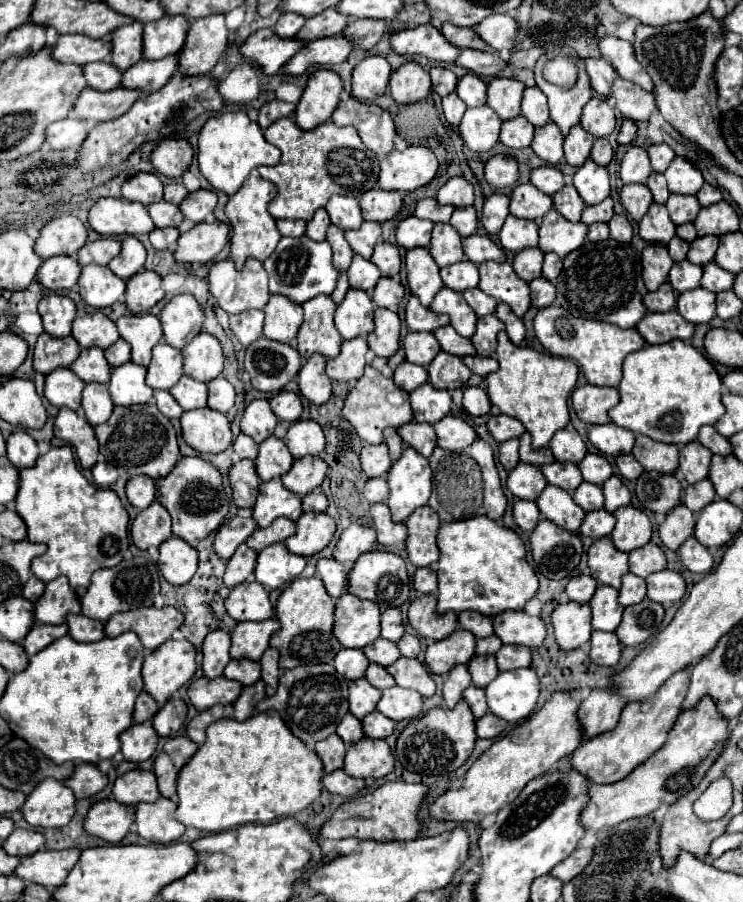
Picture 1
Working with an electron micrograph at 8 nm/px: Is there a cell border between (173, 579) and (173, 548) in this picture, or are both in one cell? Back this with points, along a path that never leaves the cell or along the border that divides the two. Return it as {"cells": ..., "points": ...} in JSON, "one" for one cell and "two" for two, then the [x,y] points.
{"cells":"one","points":[[178,575]]}

